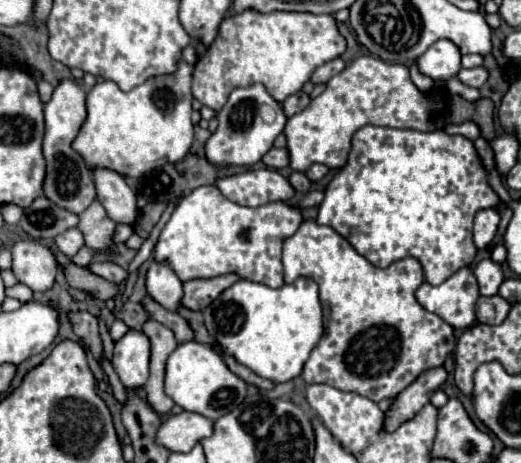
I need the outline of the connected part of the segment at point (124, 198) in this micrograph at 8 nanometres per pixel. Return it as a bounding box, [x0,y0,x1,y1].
[93,169,137,223]

